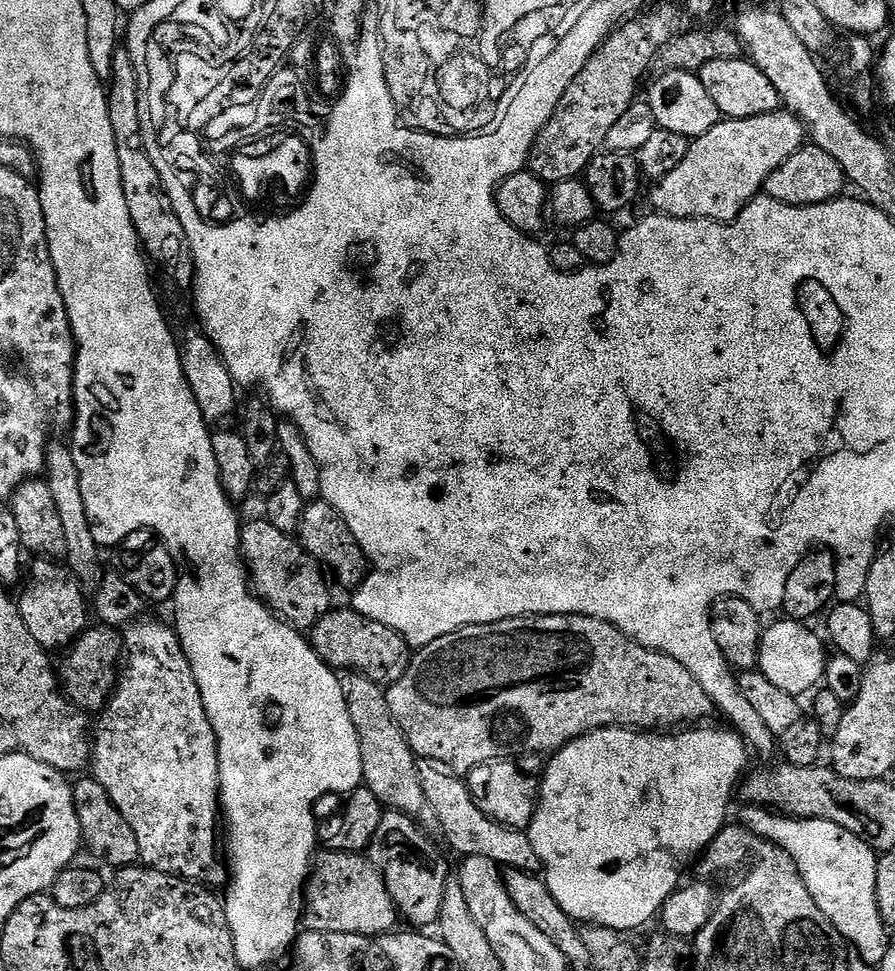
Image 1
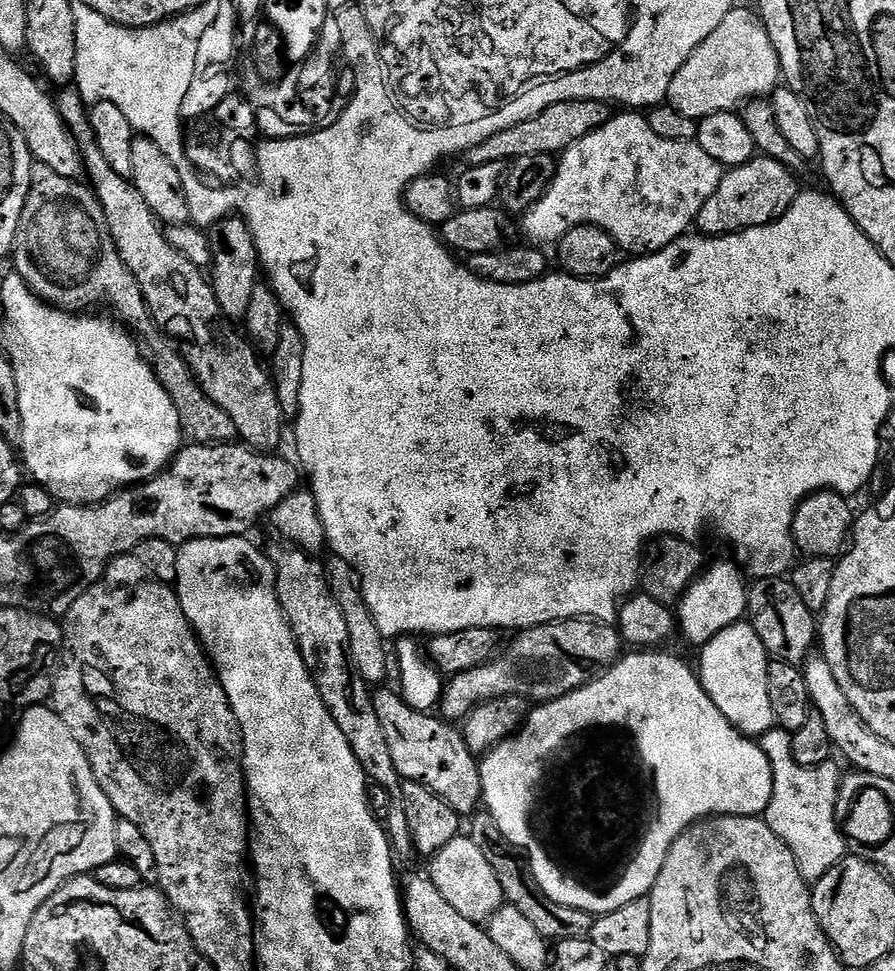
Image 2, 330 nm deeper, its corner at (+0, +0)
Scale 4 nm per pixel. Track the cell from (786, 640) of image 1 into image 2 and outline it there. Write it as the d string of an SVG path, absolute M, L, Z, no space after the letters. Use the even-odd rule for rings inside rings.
M747 622L732 624L726 630L714 634L714 638L699 649L700 668L698 664L698 675L700 685L706 690L706 694L722 710L724 717L730 721L736 729L743 732L745 737L759 738L765 732L777 727L774 706L770 702L770 682L768 681L768 665L770 657L762 638Z

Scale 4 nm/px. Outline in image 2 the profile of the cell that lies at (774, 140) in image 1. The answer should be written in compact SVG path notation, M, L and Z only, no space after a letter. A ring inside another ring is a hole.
M624 110L613 114L606 123L598 126L566 151L559 153L556 170L547 188L523 213L524 232L529 241L540 246L555 245L574 226L593 224L606 230L616 240L617 249L624 248L633 257L660 252L679 240L695 225L706 198L718 190L725 174L720 164L695 140L671 140L660 138L650 130L647 115L636 110Z

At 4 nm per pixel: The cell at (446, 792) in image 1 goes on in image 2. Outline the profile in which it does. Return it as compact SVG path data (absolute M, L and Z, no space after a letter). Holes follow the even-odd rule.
M400 698L378 707L378 718L390 729L392 757L401 777L408 782L425 784L456 812L475 813L475 808L481 807L484 795L480 760L464 740L463 731L455 723L437 716L432 712L414 710Z

